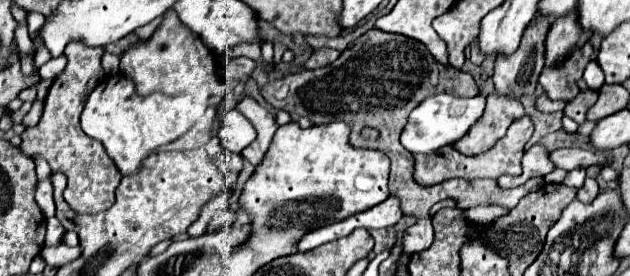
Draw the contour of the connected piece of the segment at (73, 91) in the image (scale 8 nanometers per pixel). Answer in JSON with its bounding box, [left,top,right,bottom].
[22,43,122,213]

